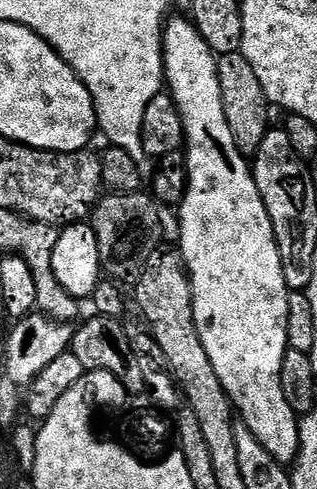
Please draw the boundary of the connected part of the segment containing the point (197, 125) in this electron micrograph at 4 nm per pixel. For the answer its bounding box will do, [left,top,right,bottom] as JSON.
[163,17,300,464]

